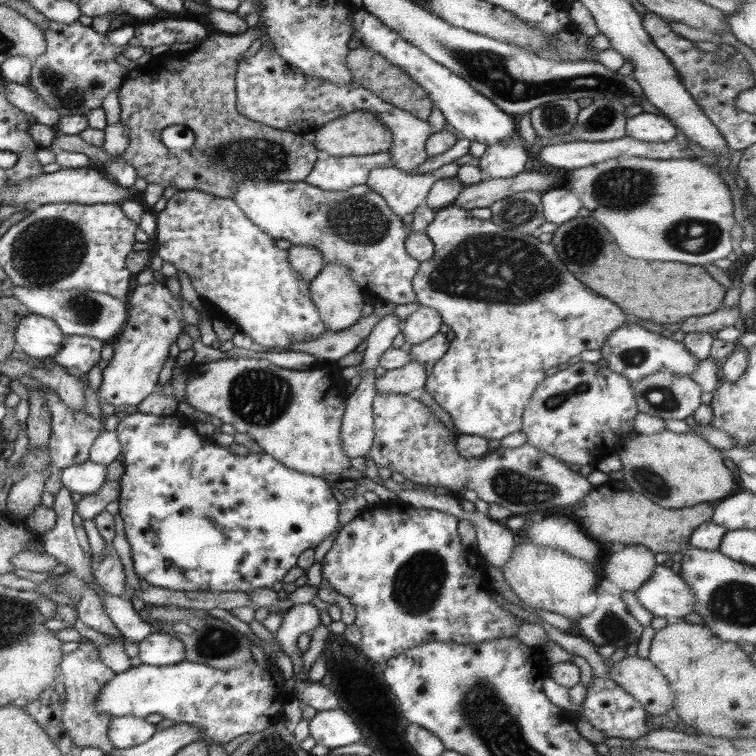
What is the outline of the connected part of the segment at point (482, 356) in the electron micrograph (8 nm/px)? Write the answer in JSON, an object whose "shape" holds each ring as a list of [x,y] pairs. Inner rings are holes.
{"shape":[[[453,204],[435,211],[435,216],[433,216],[431,224],[425,228],[424,233],[434,245],[433,255],[427,261],[418,264],[417,270],[411,279],[411,288],[416,294],[416,302],[420,306],[437,311],[442,324],[447,325],[455,337],[451,338],[443,356],[433,363],[423,389],[449,414],[449,418],[451,418],[458,434],[477,435],[487,440],[500,440],[503,436],[511,434],[511,432],[519,432],[522,429],[524,406],[531,398],[534,388],[544,379],[545,370],[567,362],[569,358],[577,356],[583,350],[599,350],[602,347],[604,338],[619,324],[623,324],[625,318],[629,318],[615,304],[611,304],[607,298],[593,294],[579,280],[575,280],[563,266],[563,263],[559,261],[559,256],[555,253],[553,246],[549,243],[539,242],[537,236],[519,234],[513,229],[501,229],[491,220],[471,218],[465,210],[457,208]]]}

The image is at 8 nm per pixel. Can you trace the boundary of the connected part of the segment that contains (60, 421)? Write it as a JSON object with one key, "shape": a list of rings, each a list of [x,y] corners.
{"shape":[[[46,392],[44,397],[51,415],[50,435],[47,442],[50,466],[67,468],[86,462],[93,439],[102,431],[100,420],[85,412],[67,408],[67,405],[57,395]]]}

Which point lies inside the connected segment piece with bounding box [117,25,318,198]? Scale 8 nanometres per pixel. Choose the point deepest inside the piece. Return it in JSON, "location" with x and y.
{"location":[195,88]}

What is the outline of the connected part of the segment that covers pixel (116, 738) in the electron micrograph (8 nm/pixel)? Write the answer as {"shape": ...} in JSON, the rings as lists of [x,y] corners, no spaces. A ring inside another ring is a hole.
{"shape":[[[133,716],[111,718],[107,739],[113,749],[137,746],[149,739],[155,732],[154,725]]]}

